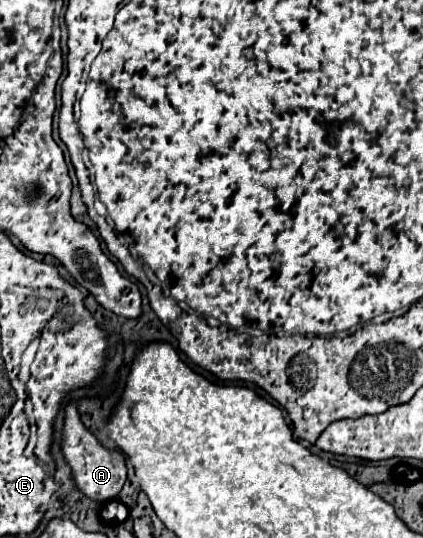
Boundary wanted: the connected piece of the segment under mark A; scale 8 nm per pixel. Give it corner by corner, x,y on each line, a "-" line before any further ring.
70,403
66,405
66,423
64,423
64,441
62,441
62,451
66,461
72,467
72,475
80,491
96,501
108,501
116,497
126,481
126,457
120,451
110,451
102,447
96,437
82,425
76,407

